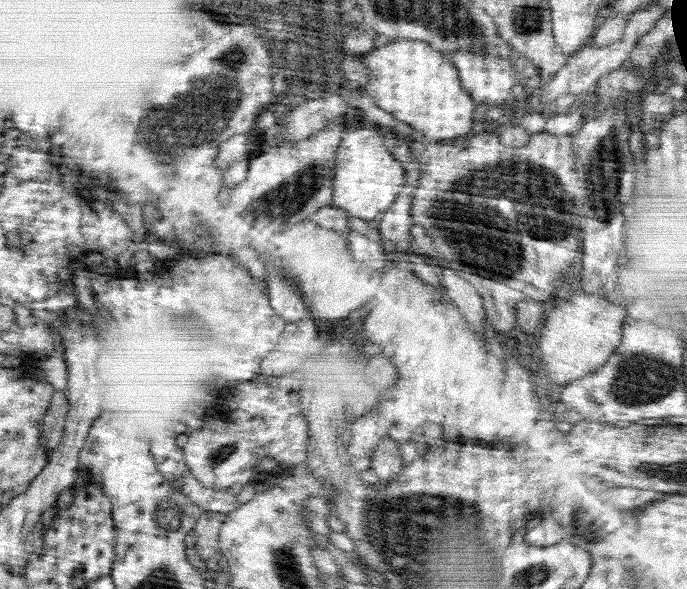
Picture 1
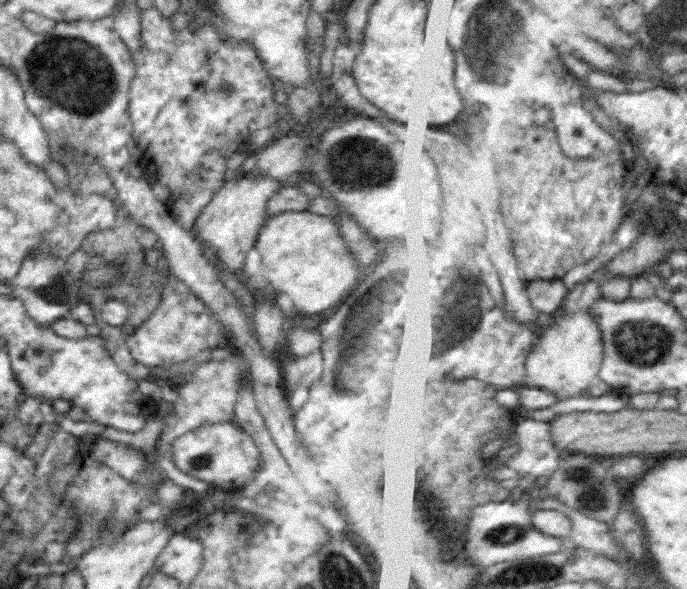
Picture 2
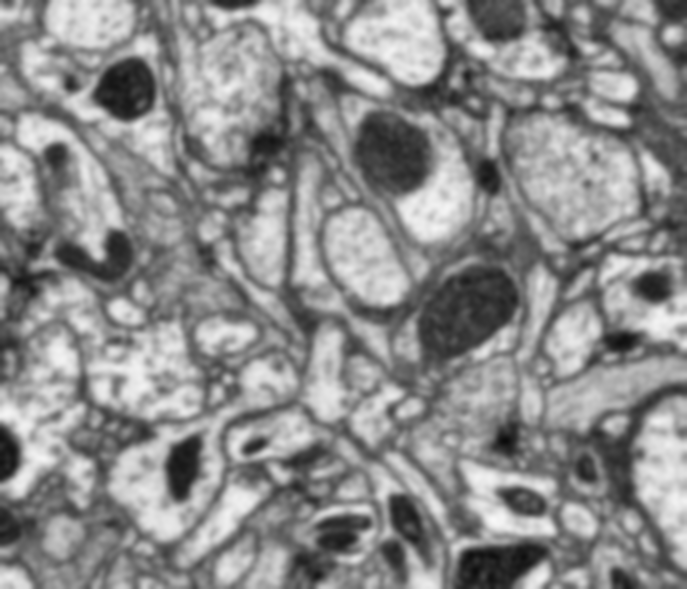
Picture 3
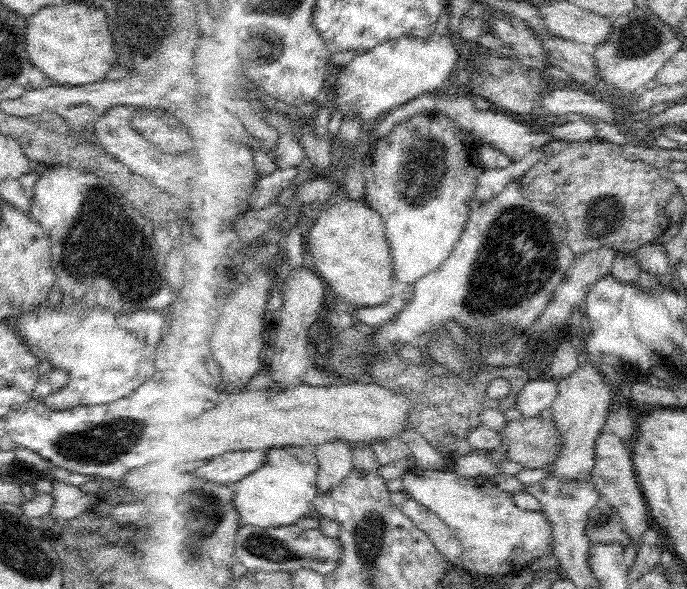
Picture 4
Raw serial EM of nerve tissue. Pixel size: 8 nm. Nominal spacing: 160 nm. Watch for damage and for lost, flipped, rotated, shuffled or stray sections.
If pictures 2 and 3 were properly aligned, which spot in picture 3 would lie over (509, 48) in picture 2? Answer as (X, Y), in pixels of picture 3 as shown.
(511, 1)

